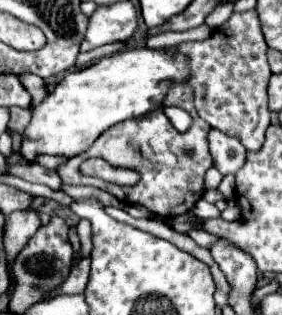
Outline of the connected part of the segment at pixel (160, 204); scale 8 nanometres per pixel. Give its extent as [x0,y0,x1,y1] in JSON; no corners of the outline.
[56,83,212,219]

